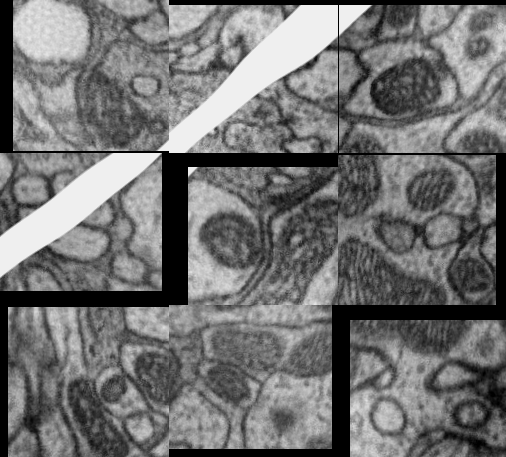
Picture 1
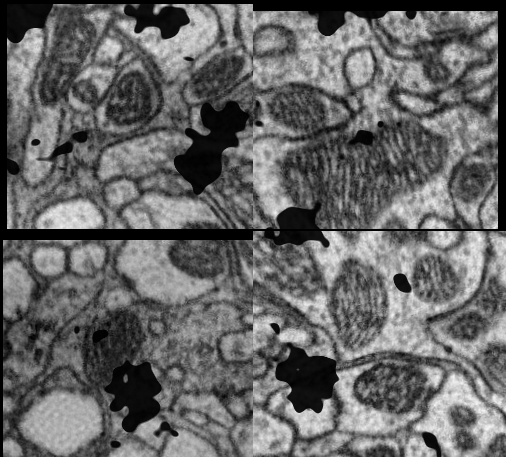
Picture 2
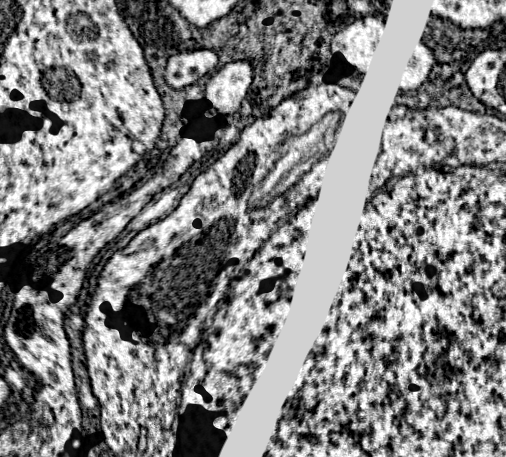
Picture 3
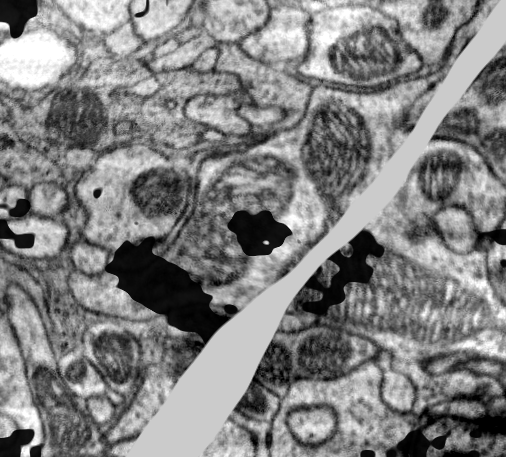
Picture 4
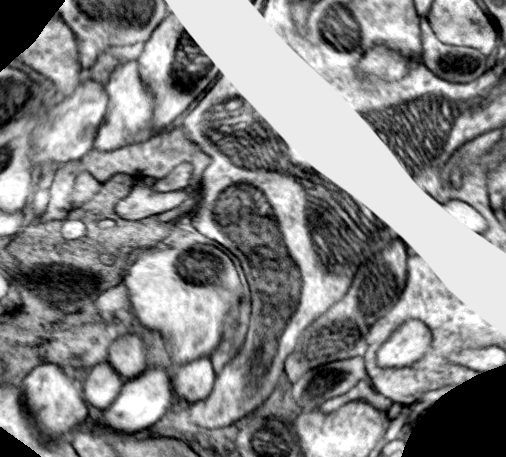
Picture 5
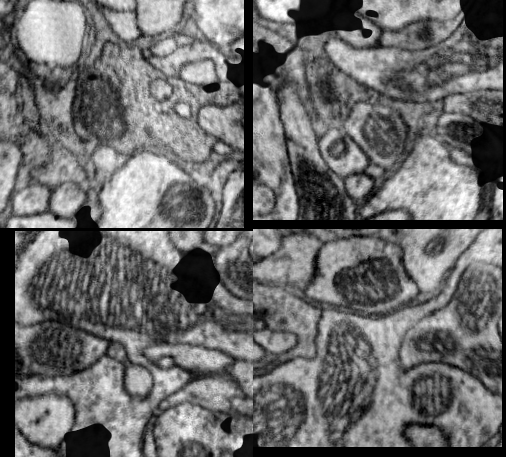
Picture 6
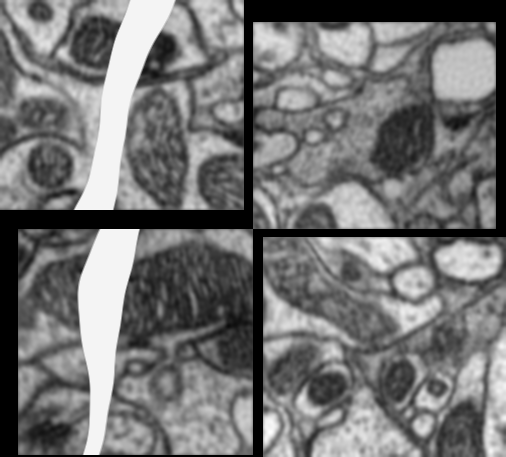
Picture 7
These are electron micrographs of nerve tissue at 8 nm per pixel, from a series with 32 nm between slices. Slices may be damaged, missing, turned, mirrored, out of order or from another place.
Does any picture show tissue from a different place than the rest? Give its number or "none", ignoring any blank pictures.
3

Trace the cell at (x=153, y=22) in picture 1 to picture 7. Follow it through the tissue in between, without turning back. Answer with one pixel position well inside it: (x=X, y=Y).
(x=384, y=59)

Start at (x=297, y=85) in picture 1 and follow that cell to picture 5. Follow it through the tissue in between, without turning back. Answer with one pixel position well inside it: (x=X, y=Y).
(x=130, y=109)

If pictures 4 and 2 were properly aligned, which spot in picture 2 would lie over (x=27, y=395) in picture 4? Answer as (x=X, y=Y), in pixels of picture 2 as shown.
(x=32, y=74)

